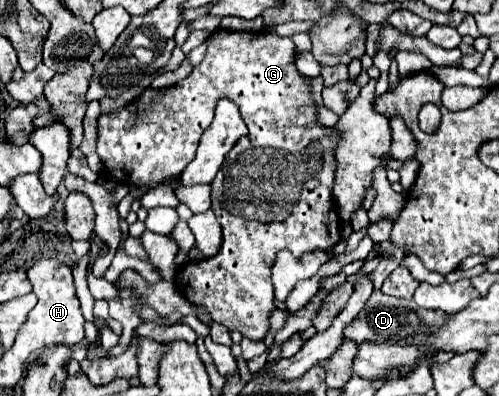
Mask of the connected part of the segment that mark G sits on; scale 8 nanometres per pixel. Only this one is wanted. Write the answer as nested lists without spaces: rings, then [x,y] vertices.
[[[216,30],[208,40],[204,60],[184,82],[164,90],[146,88],[134,102],[110,116],[102,114],[98,120],[98,154],[108,176],[120,184],[154,186],[170,176],[180,176],[194,159],[200,138],[210,126],[220,98],[228,98],[240,108],[248,134],[234,144],[212,182],[212,210],[224,230],[222,248],[214,258],[182,266],[176,274],[176,286],[192,304],[204,306],[212,314],[214,322],[224,324],[230,330],[234,328],[252,340],[262,340],[270,326],[268,316],[274,310],[270,274],[276,250],[286,248],[300,256],[312,250],[330,250],[340,242],[340,218],[330,192],[336,172],[332,154],[336,146],[336,132],[334,128],[320,128],[316,108],[308,92],[310,80],[296,70],[294,56],[296,48],[290,38],[282,38],[272,32]]]

